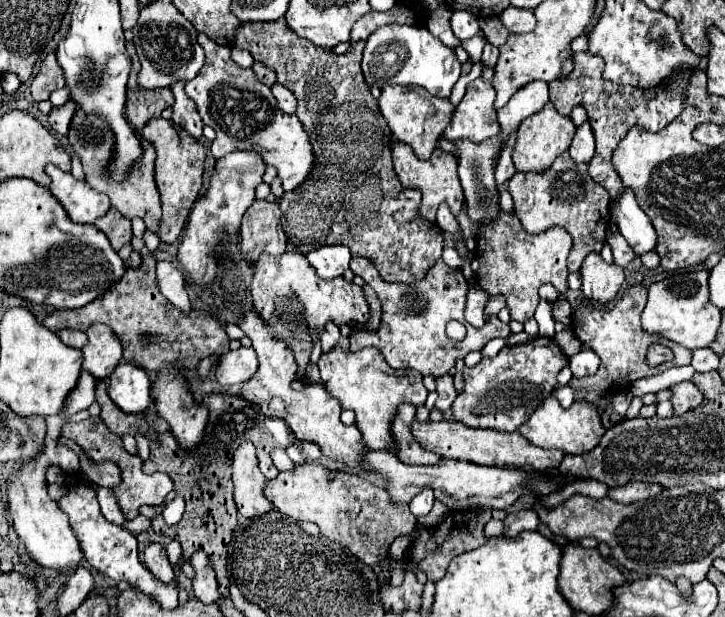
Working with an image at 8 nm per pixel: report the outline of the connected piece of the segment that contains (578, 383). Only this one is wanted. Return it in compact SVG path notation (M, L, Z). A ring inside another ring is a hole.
M632 285L622 293L622 297L614 303L614 307L604 307L600 303L584 301L572 315L574 335L582 341L582 345L588 345L600 357L600 367L590 377L572 378L568 385L574 389L574 401L588 401L590 405L594 405L598 409L598 415L600 415L602 425L606 429L610 429L612 425L616 425L624 419L622 415L618 415L612 409L614 393L628 389L632 381L638 381L642 377L658 375L670 367L690 365L692 351L684 349L681 345L676 345L674 341L663 337L652 337L652 335L644 333L644 329L640 327L640 313L642 313L644 305L646 305L646 287L644 285ZM652 343L660 343L670 347L674 358L669 362L656 365L656 367L648 365L646 353L648 353L648 347Z

